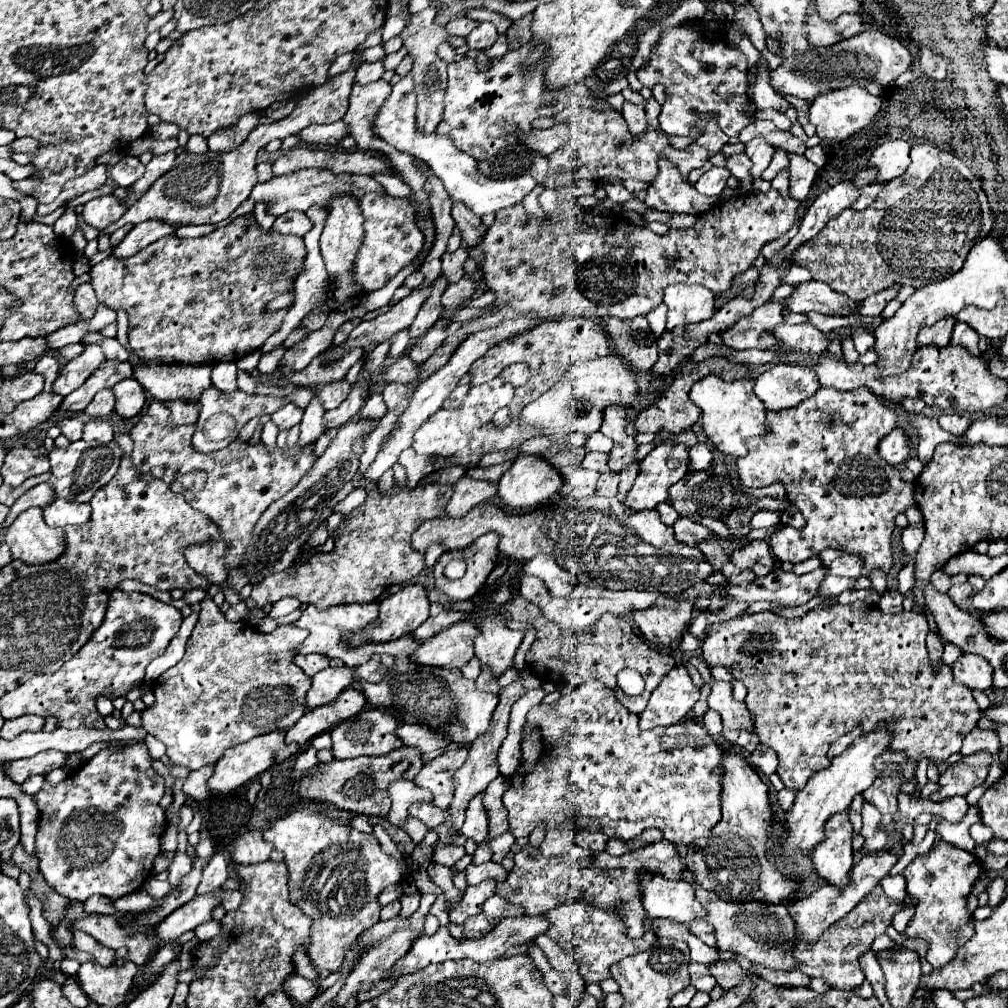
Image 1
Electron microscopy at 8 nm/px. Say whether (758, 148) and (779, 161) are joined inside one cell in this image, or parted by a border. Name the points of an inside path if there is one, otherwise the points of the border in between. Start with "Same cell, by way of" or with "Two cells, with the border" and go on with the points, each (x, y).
Two cells, with the border (761, 176), (762, 173), (770, 166), (776, 148)

